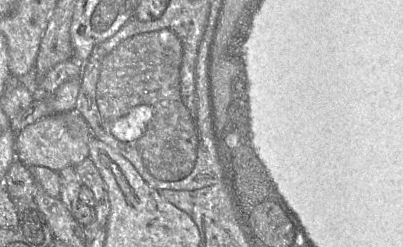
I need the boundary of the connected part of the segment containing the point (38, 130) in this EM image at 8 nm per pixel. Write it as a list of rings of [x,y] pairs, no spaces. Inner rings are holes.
[[[76,110],[44,117],[16,133],[16,160],[27,167],[44,166],[56,172],[80,164],[89,155],[89,141],[93,133],[85,118]]]

